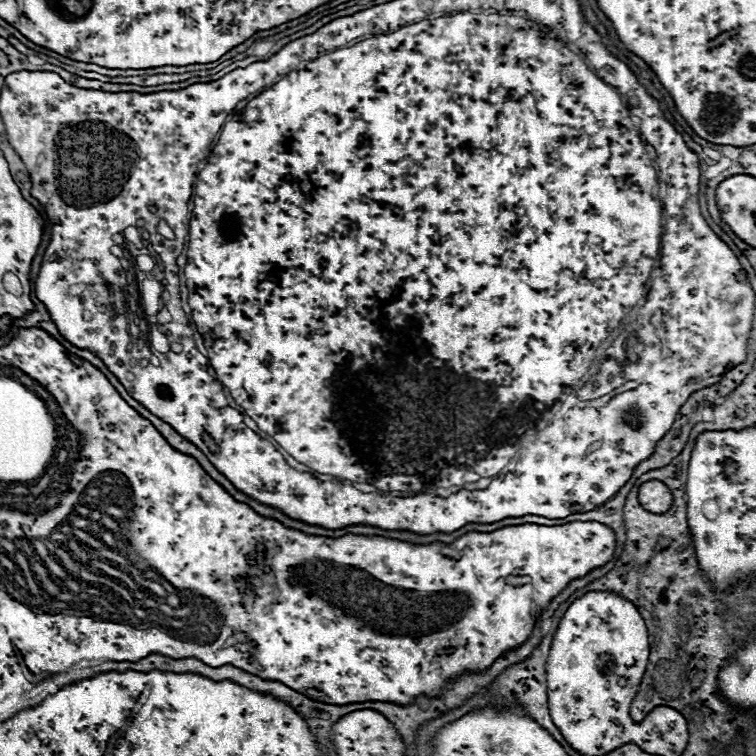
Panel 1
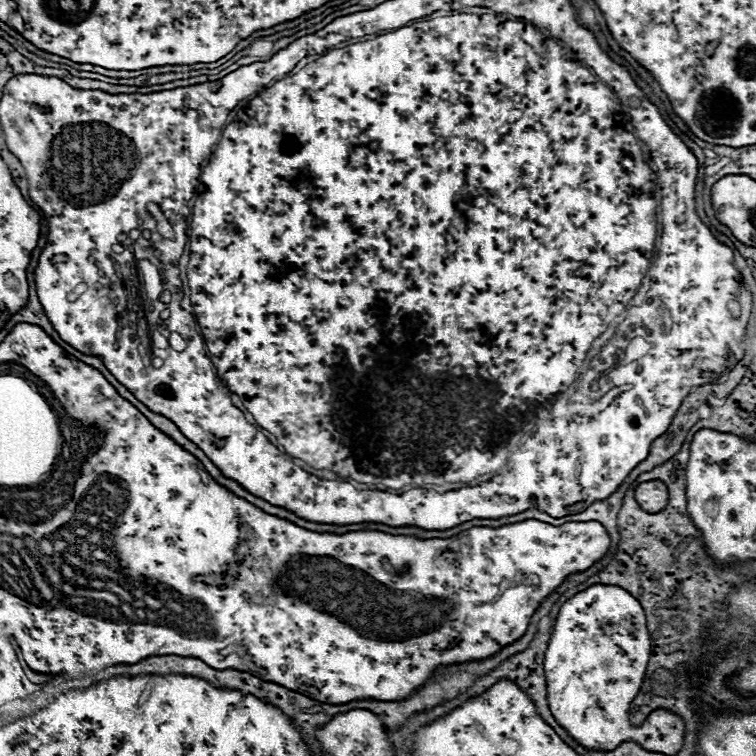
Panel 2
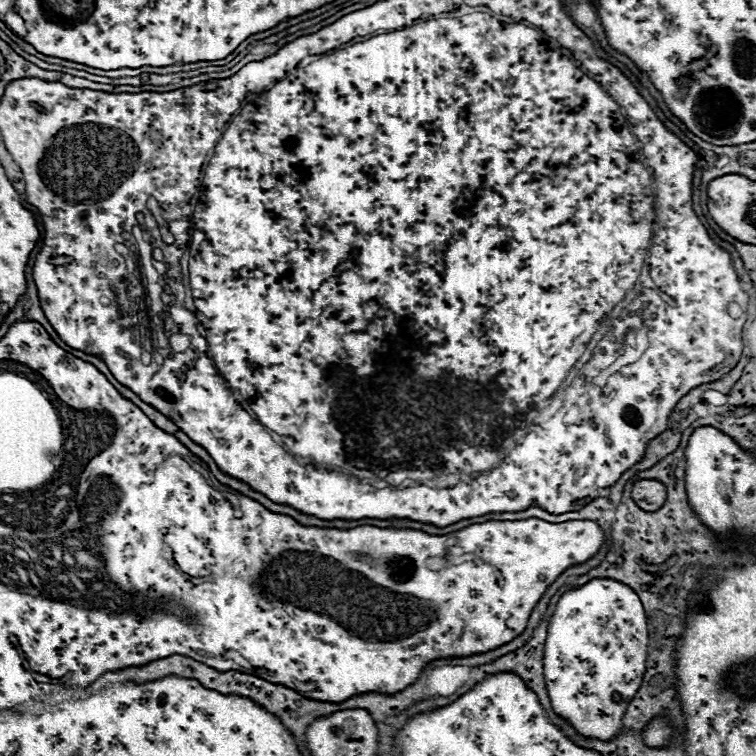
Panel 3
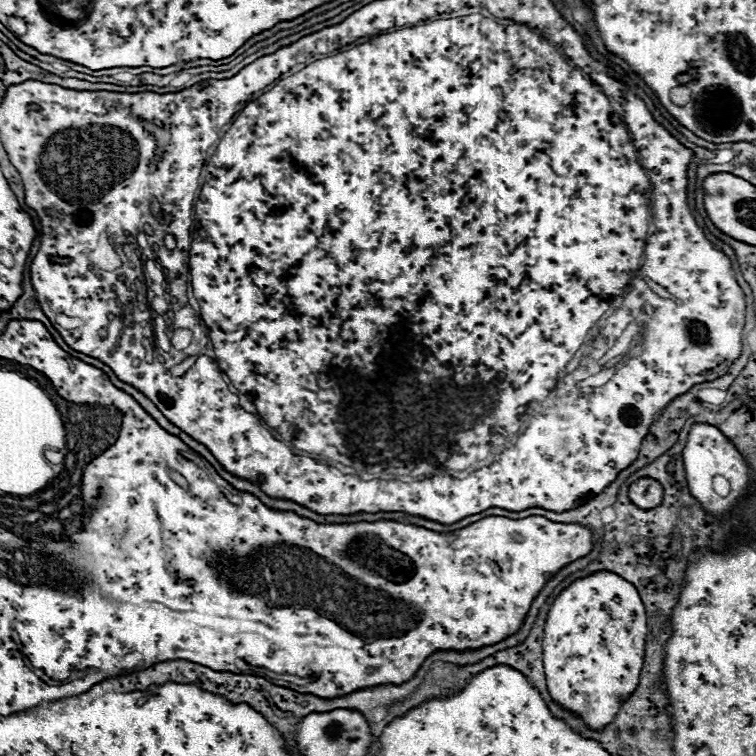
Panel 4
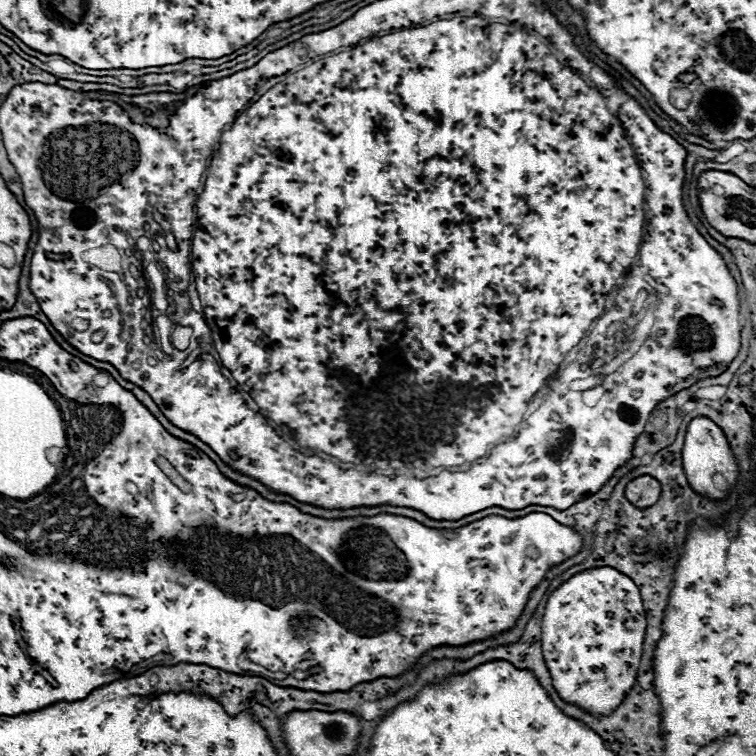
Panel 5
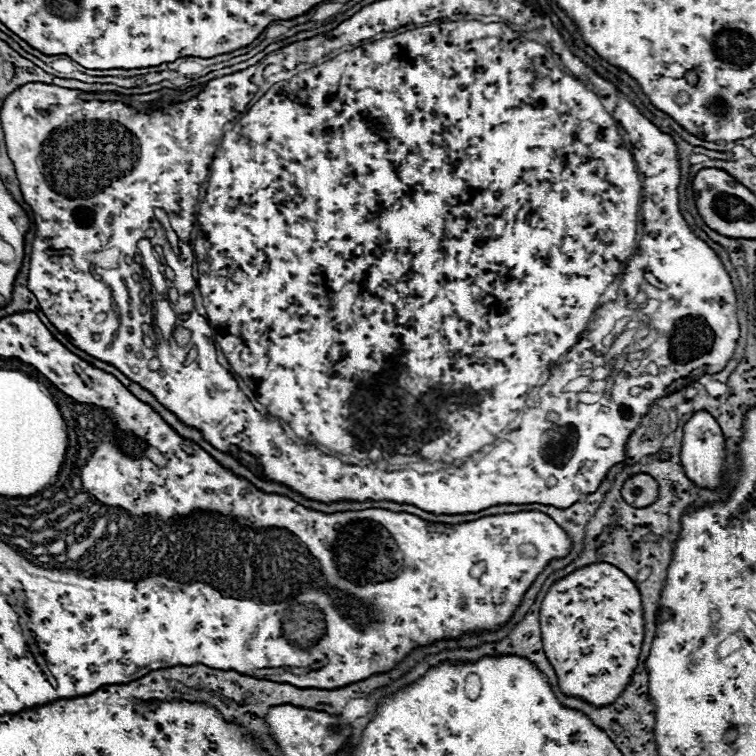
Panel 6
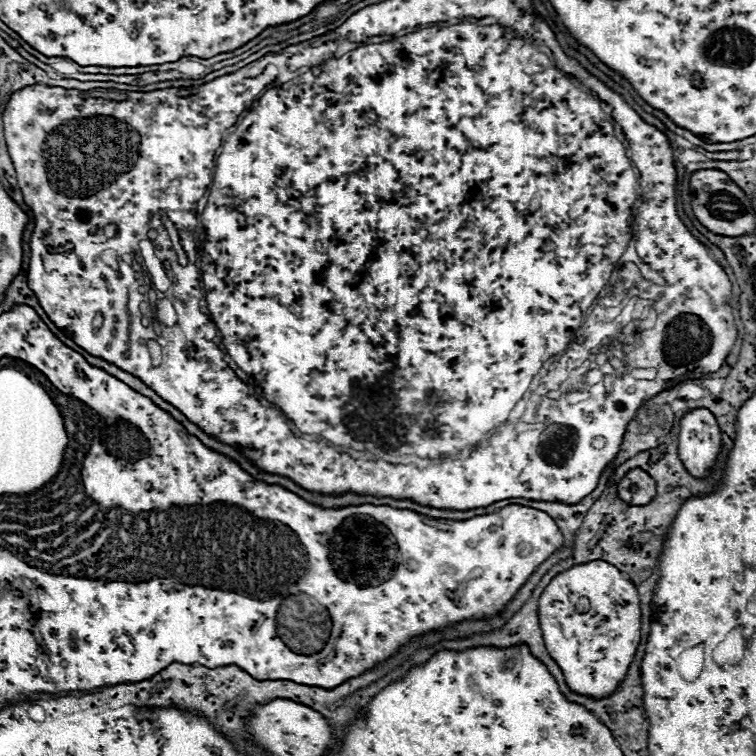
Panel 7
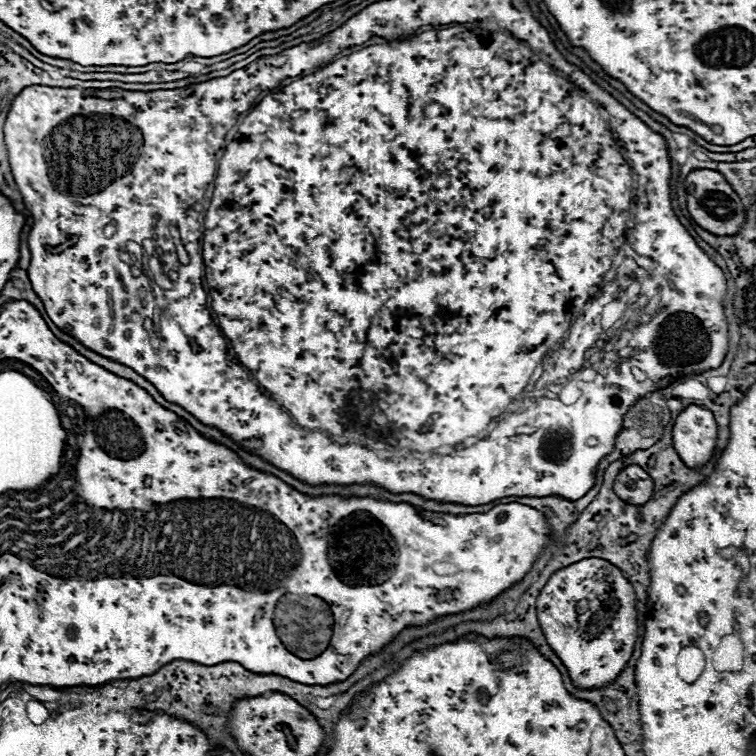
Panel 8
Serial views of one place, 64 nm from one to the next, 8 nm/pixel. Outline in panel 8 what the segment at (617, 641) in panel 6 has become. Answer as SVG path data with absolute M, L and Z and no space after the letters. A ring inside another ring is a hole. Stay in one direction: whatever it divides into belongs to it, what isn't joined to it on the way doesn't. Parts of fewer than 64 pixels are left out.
M586 558L550 576L536 600L538 620L578 688L600 688L622 672L636 644L634 604L632 584L608 560Z

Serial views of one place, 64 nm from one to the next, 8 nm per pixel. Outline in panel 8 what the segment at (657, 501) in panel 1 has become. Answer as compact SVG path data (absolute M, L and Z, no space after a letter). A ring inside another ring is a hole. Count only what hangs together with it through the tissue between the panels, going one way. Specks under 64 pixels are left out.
M626 466L614 480L614 492L628 504L646 504L652 496L654 482L640 466Z

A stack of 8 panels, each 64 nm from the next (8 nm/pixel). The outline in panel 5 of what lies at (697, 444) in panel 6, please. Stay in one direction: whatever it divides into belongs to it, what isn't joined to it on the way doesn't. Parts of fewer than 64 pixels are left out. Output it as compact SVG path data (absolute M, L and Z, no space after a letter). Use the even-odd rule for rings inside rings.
M696 416L686 430L686 438L684 438L684 448L682 448L682 466L686 472L686 478L690 480L690 486L696 492L702 492L702 496L708 496L712 500L724 500L738 481L738 468L732 456L732 450L726 442L724 432L706 416ZM721 474L728 484L730 489L727 493L719 490L714 483L714 476Z

